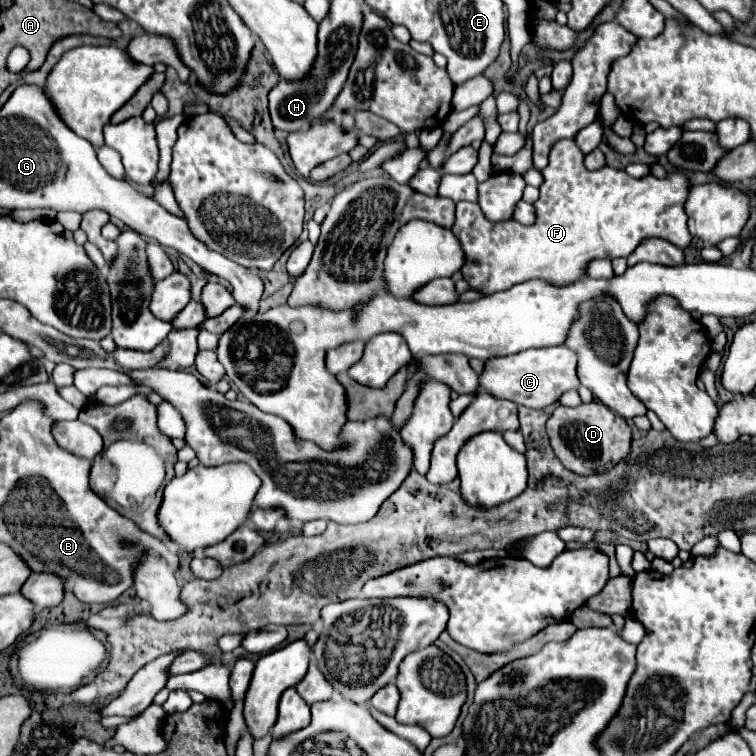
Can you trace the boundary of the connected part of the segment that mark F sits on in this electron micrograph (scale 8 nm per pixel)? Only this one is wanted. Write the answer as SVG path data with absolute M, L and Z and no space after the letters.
M558 140L558 142L552 146L548 158L550 158L550 162L548 162L548 166L542 170L544 184L540 186L540 198L538 198L538 202L534 204L534 206L536 206L536 224L532 224L532 226L522 226L522 224L518 224L516 220L492 224L492 222L488 222L488 220L484 218L484 214L482 214L482 210L480 210L478 204L472 204L472 202L458 202L458 204L456 204L456 220L454 220L454 224L452 224L450 230L452 230L454 236L460 240L462 248L464 248L464 252L466 252L466 264L462 266L462 276L464 276L464 280L472 286L472 290L478 290L478 292L482 292L482 294L492 294L492 292L508 290L508 288L512 288L514 284L520 284L520 282L526 282L526 280L536 280L536 278L548 280L548 282L552 282L552 284L572 284L572 282L578 282L578 280L584 278L588 262L592 262L592 260L596 260L596 258L608 258L608 260L626 258L626 256L630 256L630 254L634 252L634 248L636 248L642 240L646 240L646 238L662 238L662 240L668 240L668 242L676 244L678 248L686 248L686 246L690 244L692 236L690 236L690 232L688 232L688 226L686 226L688 216L686 216L686 212L684 212L684 202L686 202L686 198L688 198L690 180L688 180L688 176L686 176L684 172L672 170L672 172L668 172L664 178L654 178L652 174L648 174L648 176L644 176L644 178L632 178L632 176L628 176L624 170L616 170L616 168L610 168L610 166L604 166L604 168L600 168L600 170L590 172L590 170L584 168L584 154L580 152L580 148L578 148L572 140Z

